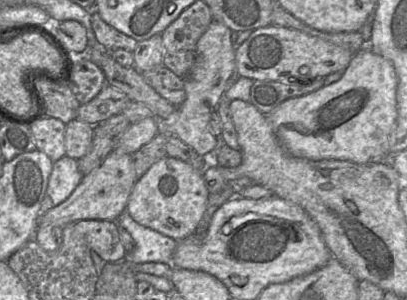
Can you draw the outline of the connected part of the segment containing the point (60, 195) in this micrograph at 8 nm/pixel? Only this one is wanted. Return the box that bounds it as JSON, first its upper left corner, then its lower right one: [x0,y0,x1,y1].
[46,155,83,206]

